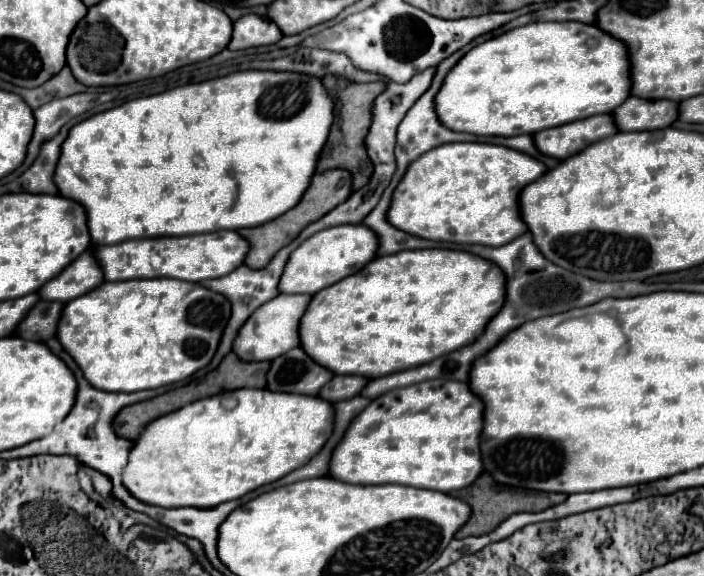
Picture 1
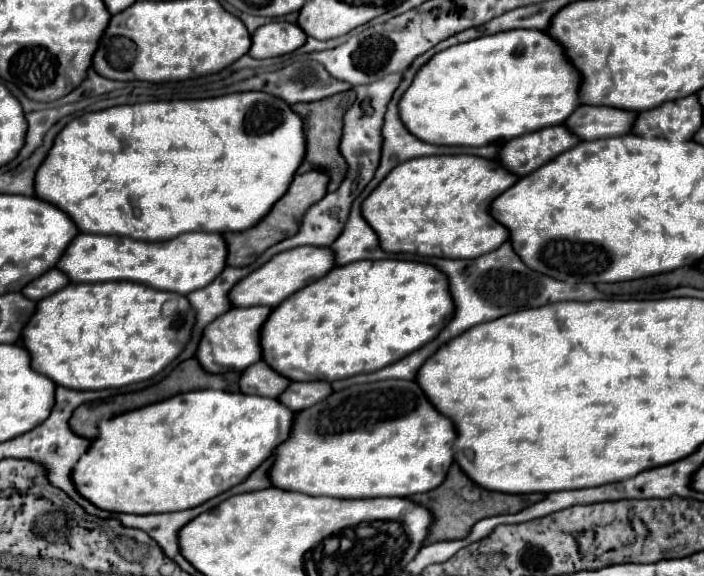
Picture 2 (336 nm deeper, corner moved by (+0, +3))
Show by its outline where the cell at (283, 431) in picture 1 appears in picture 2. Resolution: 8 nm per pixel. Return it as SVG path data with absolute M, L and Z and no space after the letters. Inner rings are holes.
M193 390L99 424L99 436L73 470L81 496L97 508L159 514L195 508L241 484L291 432L293 412L275 398Z

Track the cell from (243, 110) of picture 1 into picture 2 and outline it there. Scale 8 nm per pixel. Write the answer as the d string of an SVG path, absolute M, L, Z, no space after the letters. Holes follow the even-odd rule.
M233 92L217 98L205 98L205 100L157 100L157 102L143 102L143 104L131 104L131 106L115 106L101 112L87 112L79 118L73 118L55 138L53 148L49 150L47 158L37 170L35 176L35 196L43 198L45 202L51 202L53 206L59 206L65 214L73 218L77 228L81 232L89 234L111 234L111 236L129 236L133 240L169 240L185 232L201 230L201 232L241 232L251 226L255 226L267 212L273 208L273 204L283 198L283 194L289 190L293 176L301 162L305 160L305 132L303 132L303 120L301 116L281 98L267 94L267 92ZM119 166L191 166L191 170L119 170Z

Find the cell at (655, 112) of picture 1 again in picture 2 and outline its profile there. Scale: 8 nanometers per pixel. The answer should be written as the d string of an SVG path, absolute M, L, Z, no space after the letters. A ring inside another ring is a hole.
M579 106L565 120L565 126L581 140L623 136L631 132L631 122L635 122L635 114L637 112L611 110L607 106Z

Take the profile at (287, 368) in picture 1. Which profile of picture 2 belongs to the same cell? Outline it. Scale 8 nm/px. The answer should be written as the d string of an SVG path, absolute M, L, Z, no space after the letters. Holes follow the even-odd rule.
M263 360L249 366L239 382L243 394L259 394L269 398L277 398L289 384L291 384L289 378L283 378L279 372L271 370Z

